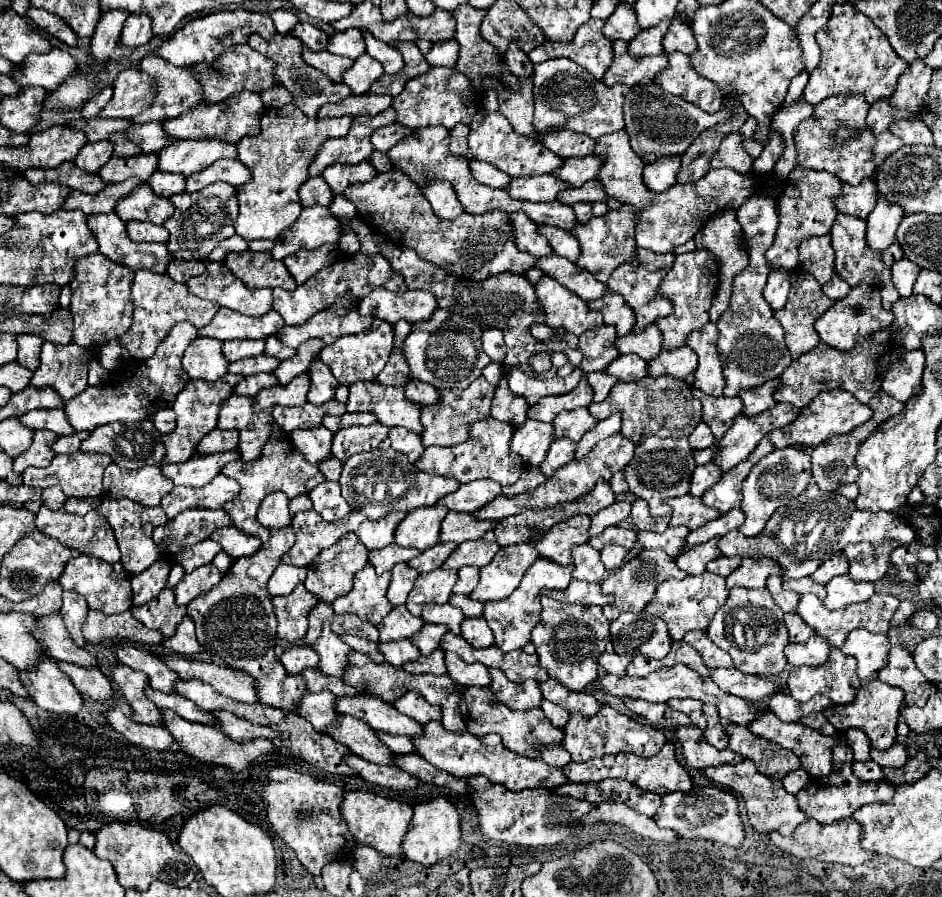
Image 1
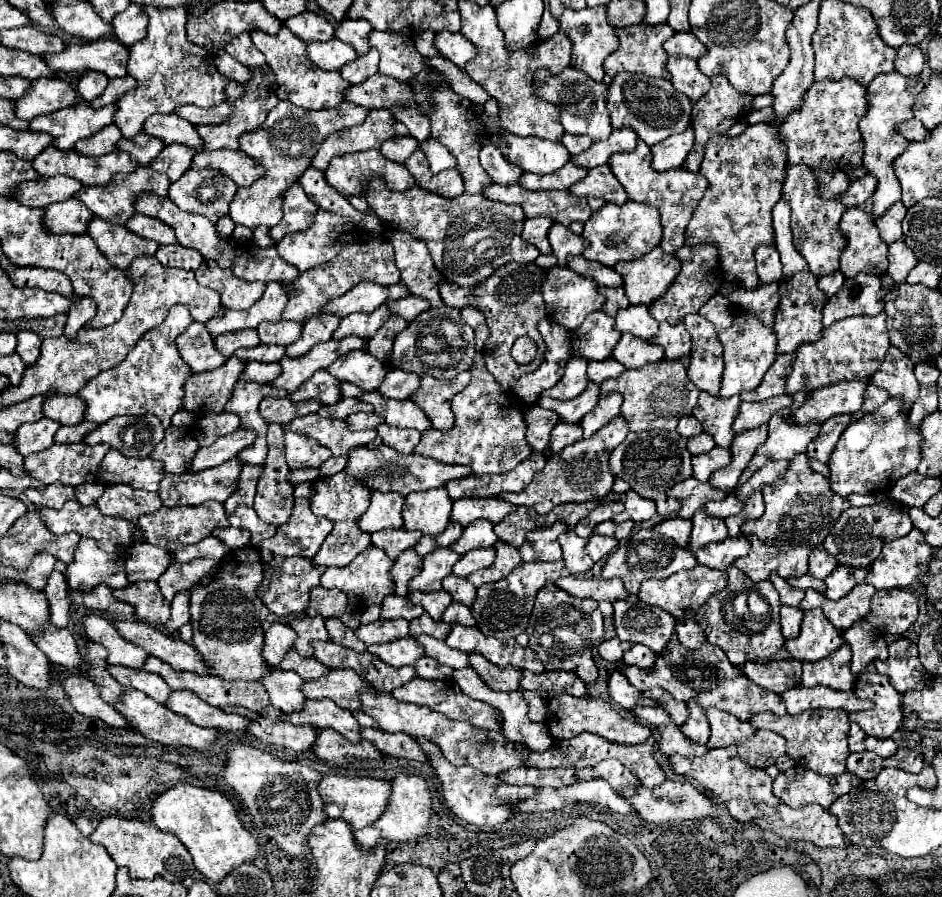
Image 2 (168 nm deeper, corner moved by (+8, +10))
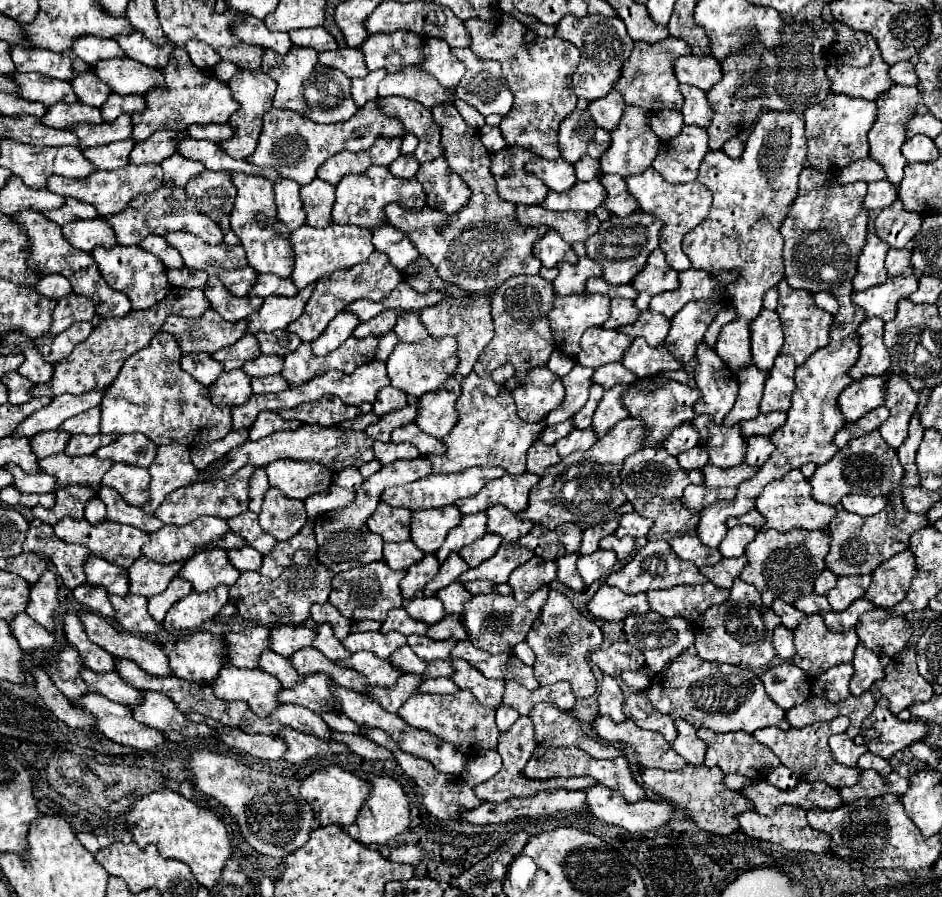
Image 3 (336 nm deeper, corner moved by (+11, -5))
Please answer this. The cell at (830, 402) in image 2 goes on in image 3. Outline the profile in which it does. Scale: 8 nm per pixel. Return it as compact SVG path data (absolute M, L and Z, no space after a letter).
M887 374L867 376L865 380L853 382L843 390L843 394L839 396L837 402L839 402L839 410L845 416L847 424L857 422L869 410L883 406L885 380L887 380Z

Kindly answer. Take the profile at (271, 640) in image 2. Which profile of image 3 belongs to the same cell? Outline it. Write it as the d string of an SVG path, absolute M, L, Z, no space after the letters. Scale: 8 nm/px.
M253 626L239 634L227 634L227 660L237 668L259 668L259 656L269 648L271 630L267 626Z

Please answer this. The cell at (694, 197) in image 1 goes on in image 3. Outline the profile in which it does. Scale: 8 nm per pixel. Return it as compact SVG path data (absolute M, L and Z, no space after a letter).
M647 168L639 176L629 176L625 178L625 182L627 182L629 194L639 202L639 210L649 212L663 222L663 228L659 232L659 246L665 252L665 260L669 262L669 266L677 272L687 270L691 266L691 260L681 250L681 242L683 242L683 236L707 216L711 208L711 192L697 180L685 182L685 184L665 184L665 180L661 180L661 176L657 176L653 168Z

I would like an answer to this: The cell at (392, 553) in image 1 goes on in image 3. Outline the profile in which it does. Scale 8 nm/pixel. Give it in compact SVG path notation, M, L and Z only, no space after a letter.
M411 540L399 542L399 544L391 542L391 544L383 546L383 560L393 570L407 570L411 564L419 562L423 556L425 554Z

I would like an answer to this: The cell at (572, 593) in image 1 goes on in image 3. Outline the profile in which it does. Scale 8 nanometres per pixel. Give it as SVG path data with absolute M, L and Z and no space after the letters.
M601 584L595 596L587 602L587 612L599 620L625 620L631 614L649 612L645 594L629 596L617 588Z

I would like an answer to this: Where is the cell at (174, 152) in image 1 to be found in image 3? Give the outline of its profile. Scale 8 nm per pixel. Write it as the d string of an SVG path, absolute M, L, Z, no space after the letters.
M237 70L237 74L229 80L229 88L233 90L233 98L241 104L241 108L229 118L229 126L233 128L233 138L219 142L221 150L227 152L235 160L245 160L249 154L257 148L257 138L261 134L263 126L263 114L271 108L273 96L275 96L275 80L267 76L263 70L251 72L251 70Z

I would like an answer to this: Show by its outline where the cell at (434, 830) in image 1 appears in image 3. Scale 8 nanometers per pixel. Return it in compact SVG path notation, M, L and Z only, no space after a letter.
M379 776L371 782L373 790L369 794L369 800L365 802L363 810L359 812L357 818L357 828L361 834L361 842L365 846L371 844L389 844L397 834L407 832L411 828L411 808L409 808L409 800L407 794L403 792L403 786L389 778L389 776Z

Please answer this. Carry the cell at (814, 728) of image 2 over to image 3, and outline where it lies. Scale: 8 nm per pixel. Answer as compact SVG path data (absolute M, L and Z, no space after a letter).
M837 716L829 722L817 722L805 728L789 728L789 730L779 730L779 728L761 728L757 732L753 732L753 738L761 744L765 744L767 748L771 748L777 758L781 760L783 766L787 766L795 776L799 776L799 780L805 782L825 782L831 788L845 788L845 786L853 786L859 782L859 768L849 768L843 766L839 762L833 760L831 748L829 748L829 736L837 734L837 732L845 732L849 726L849 718L847 716Z

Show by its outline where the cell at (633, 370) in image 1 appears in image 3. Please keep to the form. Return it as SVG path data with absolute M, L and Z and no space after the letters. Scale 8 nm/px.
M635 338L633 344L625 350L621 364L627 370L631 370L637 378L649 378L649 376L657 376L663 370L681 368L681 364L677 364L677 360L673 360L669 350L665 350L663 346L649 348L645 344L645 340L641 340L641 338Z

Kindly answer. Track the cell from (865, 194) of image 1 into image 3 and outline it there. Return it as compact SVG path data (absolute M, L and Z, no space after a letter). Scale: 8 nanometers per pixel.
M887 180L881 182L871 182L863 200L865 210L883 210L897 198L897 192L893 192L893 184Z

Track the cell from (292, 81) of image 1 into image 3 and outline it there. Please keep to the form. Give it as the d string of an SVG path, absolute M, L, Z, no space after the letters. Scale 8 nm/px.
M293 46L285 56L273 50L265 50L261 68L277 82L277 92L273 98L275 108L293 110L313 122L323 122L323 124L349 120L357 112L357 106L349 92L351 80L333 68L321 66L317 60L317 52L313 52L311 48Z

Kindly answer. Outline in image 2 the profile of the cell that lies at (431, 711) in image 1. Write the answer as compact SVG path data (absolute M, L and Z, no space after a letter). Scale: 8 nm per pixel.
M414 677L412 681L408 681L406 685L398 687L392 691L392 695L400 701L406 701L406 703L414 703L414 705L424 705L424 707L430 707L438 713L444 713L448 719L454 719L454 721L468 721L470 725L478 727L478 729L488 729L488 731L496 731L502 727L502 721L500 721L500 715L498 715L498 709L494 709L492 705L484 703L484 701L478 701L478 699L472 699L468 695L464 695L460 691L460 687L448 679L448 681L426 681L426 679L420 679L420 677Z

